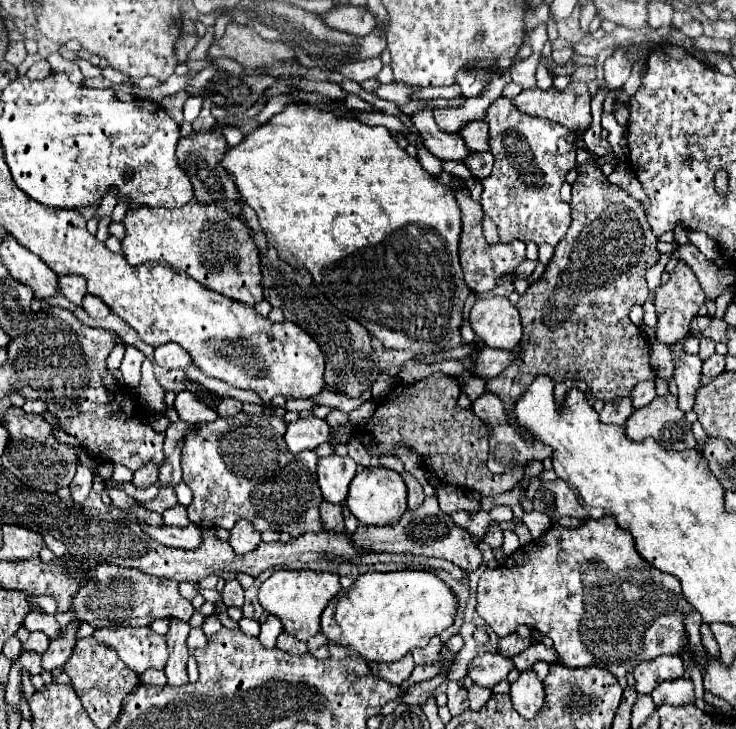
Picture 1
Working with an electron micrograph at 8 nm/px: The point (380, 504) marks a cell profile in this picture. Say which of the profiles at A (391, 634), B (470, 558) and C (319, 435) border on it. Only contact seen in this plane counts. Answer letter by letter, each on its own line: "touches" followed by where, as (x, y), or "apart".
A: apart
B: touches (384, 524)
C: apart

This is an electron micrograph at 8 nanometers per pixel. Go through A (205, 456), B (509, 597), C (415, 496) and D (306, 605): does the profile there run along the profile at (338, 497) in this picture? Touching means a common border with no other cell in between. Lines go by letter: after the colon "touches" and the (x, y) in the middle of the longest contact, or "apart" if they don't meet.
A: touches (316, 479)
B: apart
C: apart
D: apart

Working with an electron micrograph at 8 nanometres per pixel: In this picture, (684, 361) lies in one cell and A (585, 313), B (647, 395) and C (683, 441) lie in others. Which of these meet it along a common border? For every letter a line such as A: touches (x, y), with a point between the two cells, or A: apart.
A: apart
B: apart
C: touches (679, 406)

